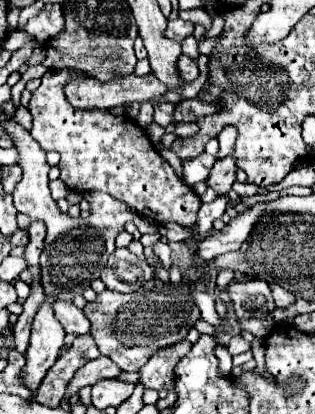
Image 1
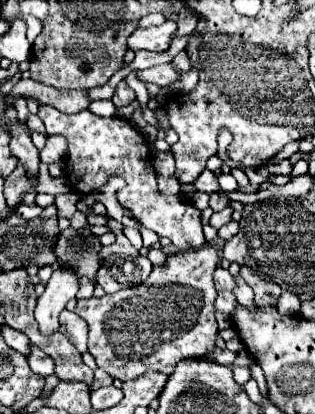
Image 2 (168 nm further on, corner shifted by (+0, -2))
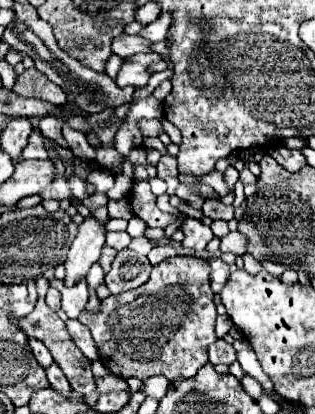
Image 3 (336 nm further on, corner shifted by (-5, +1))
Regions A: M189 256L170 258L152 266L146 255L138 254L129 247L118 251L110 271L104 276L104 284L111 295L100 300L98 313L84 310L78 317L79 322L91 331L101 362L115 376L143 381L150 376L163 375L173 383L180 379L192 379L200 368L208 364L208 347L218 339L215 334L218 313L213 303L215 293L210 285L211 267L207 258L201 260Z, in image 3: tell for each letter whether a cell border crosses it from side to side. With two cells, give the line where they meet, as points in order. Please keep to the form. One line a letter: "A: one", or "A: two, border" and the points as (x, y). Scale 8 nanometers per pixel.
A: two, border (153, 266), (148, 278), (138, 287), (123, 291), (120, 294), (111, 295)

